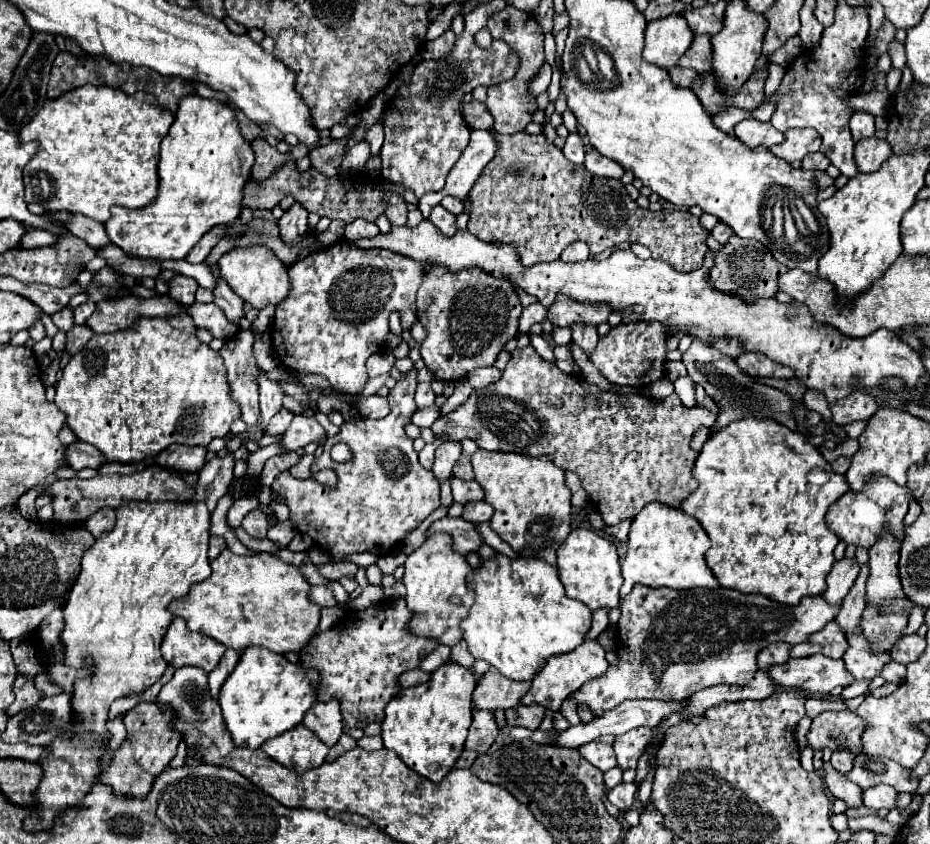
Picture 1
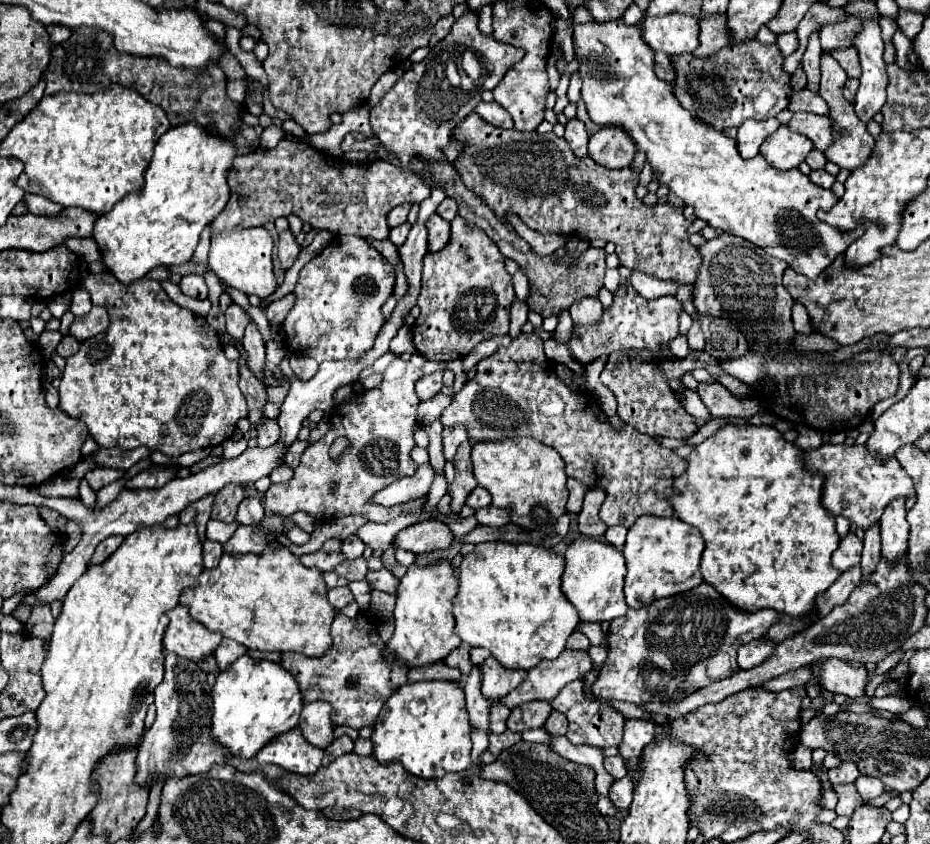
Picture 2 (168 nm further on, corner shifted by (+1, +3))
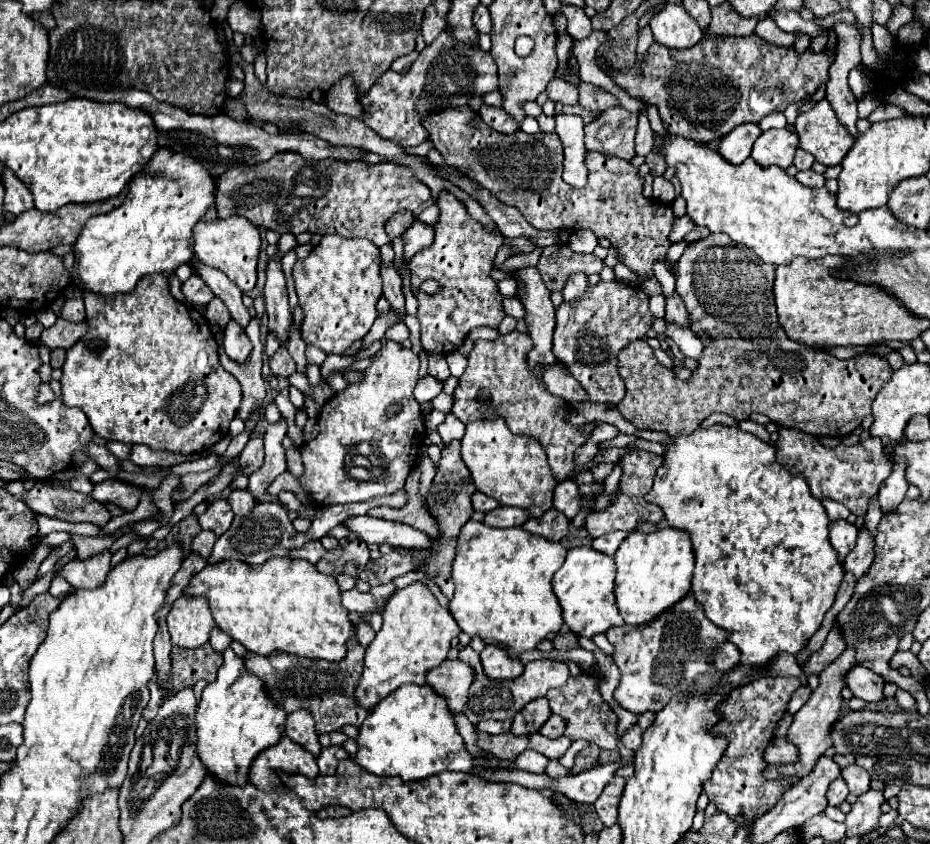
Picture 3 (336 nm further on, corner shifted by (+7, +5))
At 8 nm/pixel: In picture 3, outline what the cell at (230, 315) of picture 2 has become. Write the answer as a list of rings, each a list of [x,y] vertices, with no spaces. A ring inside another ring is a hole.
[[[231,320],[229,326],[225,328],[225,344],[223,344],[223,348],[225,348],[225,354],[237,364],[245,364],[249,360],[249,356],[251,356],[253,344],[247,338],[243,326],[235,324],[235,320]]]

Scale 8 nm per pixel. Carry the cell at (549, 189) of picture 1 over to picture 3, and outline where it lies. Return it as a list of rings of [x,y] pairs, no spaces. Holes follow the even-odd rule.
[[[455,106],[455,108],[441,108],[437,112],[431,112],[423,118],[423,128],[429,132],[429,140],[435,144],[439,154],[443,156],[443,162],[447,166],[453,166],[455,170],[463,172],[465,176],[471,176],[477,184],[483,184],[489,192],[493,192],[503,204],[511,204],[523,212],[525,220],[537,228],[537,230],[583,230],[589,228],[597,234],[597,238],[607,238],[613,248],[621,252],[621,260],[625,266],[629,266],[633,272],[653,276],[653,262],[665,260],[665,254],[671,246],[669,232],[673,228],[673,210],[669,204],[647,200],[643,198],[643,179],[638,176],[638,171],[627,160],[619,160],[615,156],[607,156],[601,152],[587,152],[587,168],[589,168],[589,182],[583,190],[571,188],[563,182],[563,150],[561,140],[555,132],[545,134],[525,134],[515,132],[515,136],[503,136],[483,124],[481,118],[477,118],[467,106]]]

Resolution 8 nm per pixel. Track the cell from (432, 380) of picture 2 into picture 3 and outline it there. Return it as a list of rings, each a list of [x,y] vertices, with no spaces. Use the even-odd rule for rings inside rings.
[[[425,376],[425,378],[421,378],[421,380],[417,382],[417,386],[415,386],[415,400],[417,400],[419,404],[429,402],[429,400],[433,400],[437,394],[441,394],[441,390],[443,390],[443,382],[439,382],[439,380],[433,378],[433,376]]]

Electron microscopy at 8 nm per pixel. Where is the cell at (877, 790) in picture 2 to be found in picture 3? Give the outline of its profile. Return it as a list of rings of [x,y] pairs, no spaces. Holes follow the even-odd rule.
[[[851,764],[851,766],[843,768],[843,770],[841,770],[841,776],[843,776],[849,792],[855,794],[855,796],[867,792],[869,782],[871,782],[871,776],[869,776],[861,766],[857,766],[857,764]]]

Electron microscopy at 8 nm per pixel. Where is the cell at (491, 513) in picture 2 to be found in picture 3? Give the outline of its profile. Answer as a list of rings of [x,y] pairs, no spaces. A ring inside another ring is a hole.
[[[499,506],[493,512],[485,514],[485,522],[489,526],[499,528],[511,528],[511,526],[523,526],[529,520],[529,512],[517,506]]]

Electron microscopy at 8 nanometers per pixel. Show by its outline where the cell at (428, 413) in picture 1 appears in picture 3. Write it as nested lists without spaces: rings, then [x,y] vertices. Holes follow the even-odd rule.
[[[441,392],[439,396],[435,396],[431,402],[433,402],[433,408],[435,410],[441,410],[443,414],[449,414],[451,408],[453,408],[453,396],[451,394],[445,394],[445,392]]]

